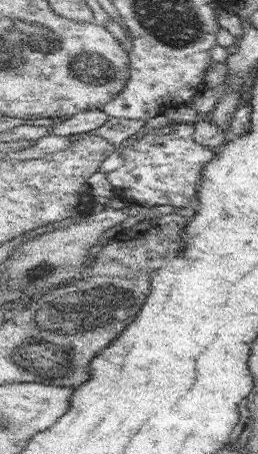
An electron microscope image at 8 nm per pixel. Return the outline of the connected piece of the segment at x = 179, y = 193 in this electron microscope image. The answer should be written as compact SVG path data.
M176 122L171 126L174 128L171 134L160 134L160 127L148 131L132 148L126 144L127 141L117 146L118 152L123 153L125 164L107 173L117 196L141 205L149 203L152 207L172 205L176 208L189 208L196 204L205 178L205 167L217 158L219 151L202 145L196 139L197 127L194 123Z

